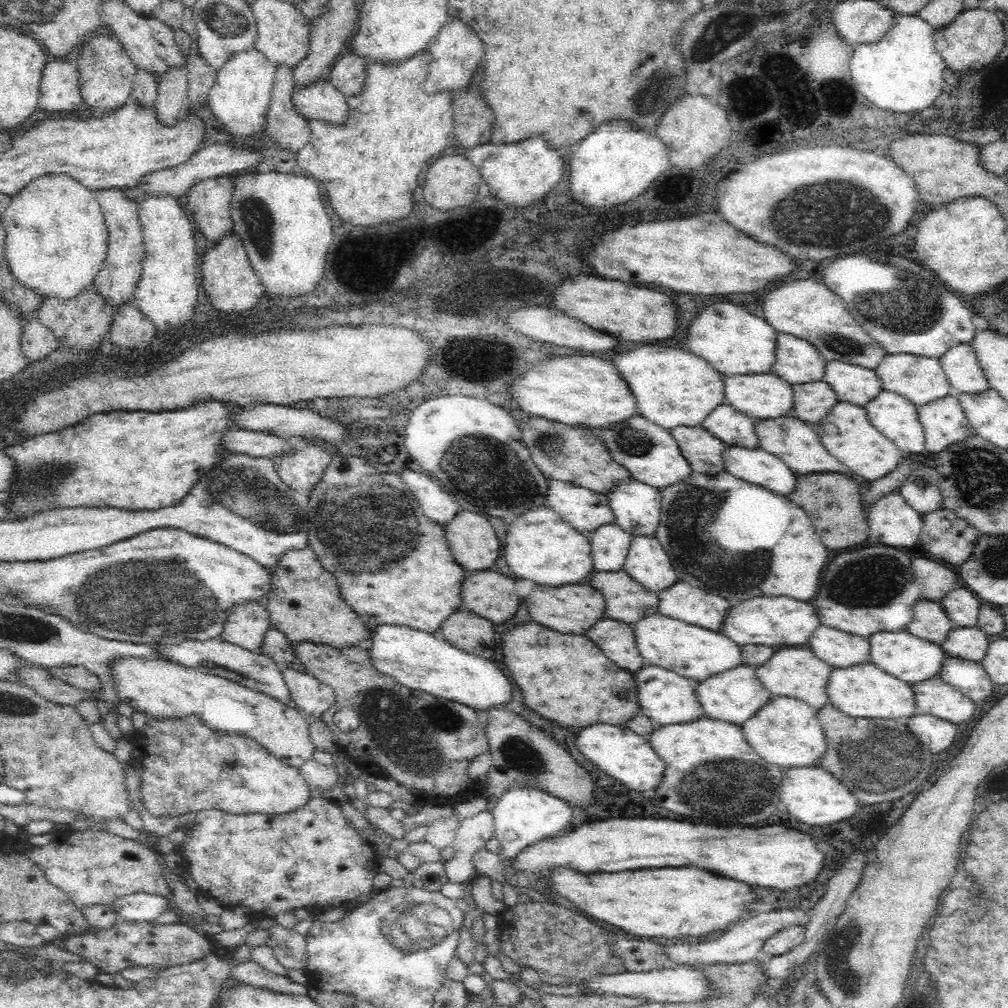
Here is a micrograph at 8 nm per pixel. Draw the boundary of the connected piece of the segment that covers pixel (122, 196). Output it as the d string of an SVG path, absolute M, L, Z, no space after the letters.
M110 188L100 190L97 196L108 229L108 244L106 258L102 262L102 268L94 276L93 285L98 294L101 294L106 302L114 307L133 298L136 285L140 280L144 258L143 226L139 223L137 201L126 195L124 191L123 188Z

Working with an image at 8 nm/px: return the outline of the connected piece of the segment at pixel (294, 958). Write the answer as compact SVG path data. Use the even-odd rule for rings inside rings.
M272 924L269 933L270 938L266 944L286 970L307 969L306 953L304 953L306 937L303 934L298 934L294 929Z

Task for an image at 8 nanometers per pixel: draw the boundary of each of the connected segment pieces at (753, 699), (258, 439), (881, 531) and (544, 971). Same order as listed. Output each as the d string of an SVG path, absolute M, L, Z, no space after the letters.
M746 663L718 672L706 680L694 682L694 693L702 706L704 716L714 720L725 720L739 727L754 716L772 697L770 691L758 680L755 667Z
M232 428L222 434L222 440L228 450L254 458L281 458L284 453L292 450L292 444L288 439L252 430Z
M900 492L887 494L884 498L877 500L867 510L867 530L868 542L872 546L876 544L884 544L884 546L914 546L919 543L919 538L922 530L921 514L914 510L901 495Z
M532 901L529 904L517 903L498 915L501 952L514 962L528 969L534 969L546 984L556 986L578 983L592 979L595 975L619 974L625 971L618 957L610 953L609 934L586 916L569 910L562 905Z

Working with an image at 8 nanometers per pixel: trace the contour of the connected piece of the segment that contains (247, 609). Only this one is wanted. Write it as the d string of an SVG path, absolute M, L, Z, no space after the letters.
M246 600L228 608L220 637L226 642L257 652L261 649L266 630L270 628L265 603Z

